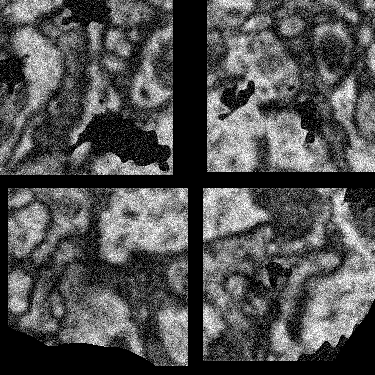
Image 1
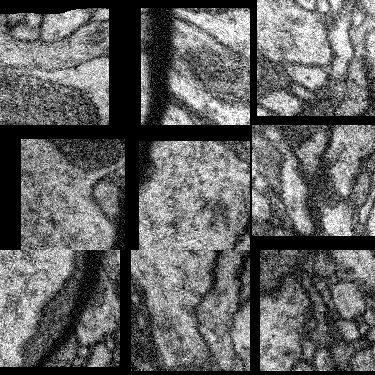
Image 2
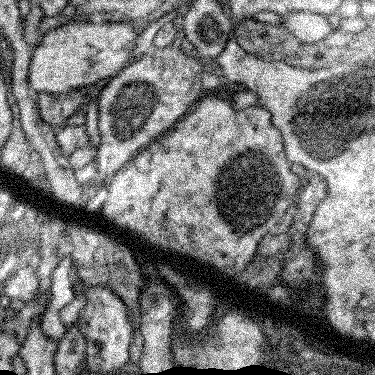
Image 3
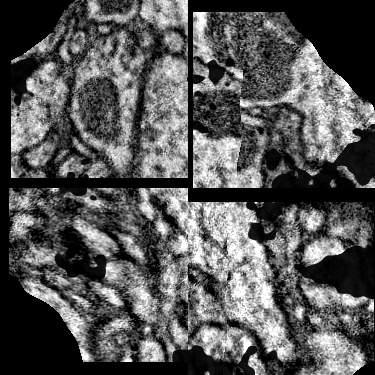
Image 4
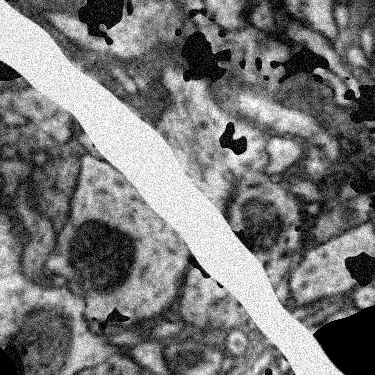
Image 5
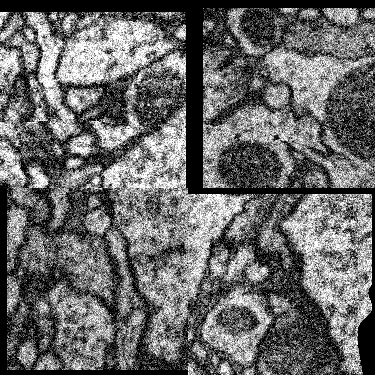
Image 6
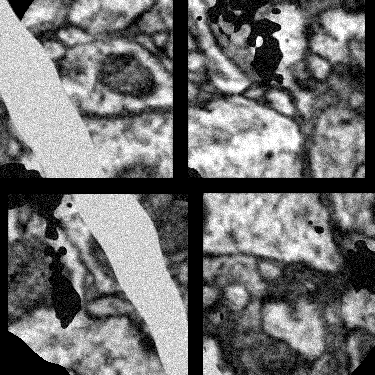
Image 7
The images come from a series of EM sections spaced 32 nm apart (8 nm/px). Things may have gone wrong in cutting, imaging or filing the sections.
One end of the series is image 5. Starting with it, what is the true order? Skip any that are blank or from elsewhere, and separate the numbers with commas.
5, 1, 7, 3, 4, 6, 2

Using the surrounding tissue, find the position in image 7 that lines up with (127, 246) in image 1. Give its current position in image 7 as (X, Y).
(309, 250)

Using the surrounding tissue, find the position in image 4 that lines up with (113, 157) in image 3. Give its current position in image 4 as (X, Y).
(122, 160)

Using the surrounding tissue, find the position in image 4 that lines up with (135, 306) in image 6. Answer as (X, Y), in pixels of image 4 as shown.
(237, 337)

